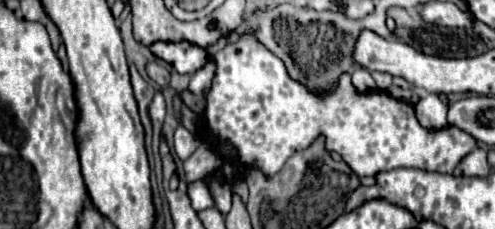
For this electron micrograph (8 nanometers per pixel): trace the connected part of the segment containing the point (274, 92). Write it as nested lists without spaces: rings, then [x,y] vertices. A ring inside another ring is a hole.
[[[244,38],[220,50],[216,54],[216,62],[220,70],[216,72],[212,88],[206,94],[202,132],[204,136],[214,138],[220,146],[232,144],[232,148],[236,150],[236,158],[232,162],[248,168],[258,168],[266,178],[272,178],[296,150],[306,148],[322,132],[326,132],[326,148],[330,152],[338,152],[358,176],[374,176],[376,172],[386,172],[394,168],[420,168],[428,172],[452,174],[458,162],[466,154],[470,154],[472,148],[476,148],[476,140],[456,126],[446,126],[440,130],[422,128],[414,116],[414,106],[392,98],[384,90],[356,92],[350,82],[350,74],[342,74],[338,90],[332,96],[318,98],[302,84],[292,80],[282,60],[252,38]]]

